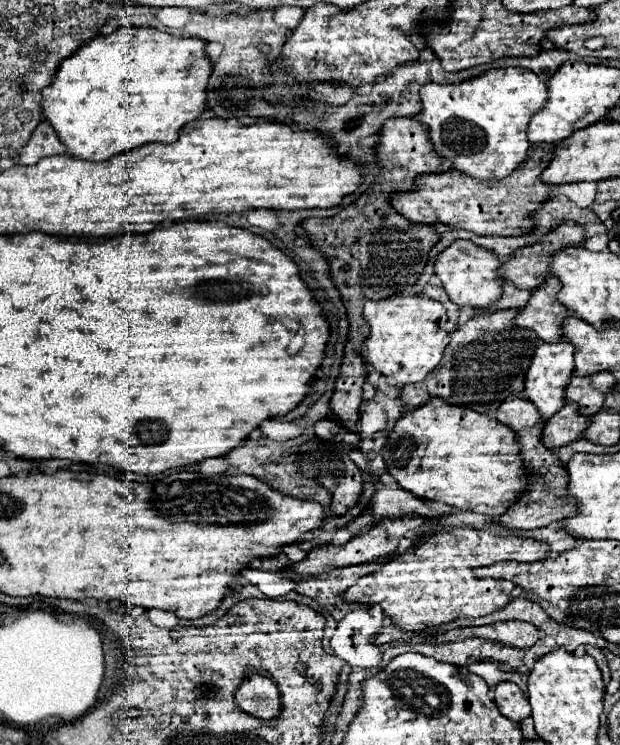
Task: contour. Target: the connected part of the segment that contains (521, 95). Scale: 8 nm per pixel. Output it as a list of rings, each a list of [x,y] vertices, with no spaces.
[[[500,67],[454,85],[426,83],[420,87],[422,111],[416,119],[428,127],[434,151],[452,163],[452,169],[474,179],[500,181],[524,159],[530,147],[526,127],[532,111],[540,109],[548,91],[530,69]]]

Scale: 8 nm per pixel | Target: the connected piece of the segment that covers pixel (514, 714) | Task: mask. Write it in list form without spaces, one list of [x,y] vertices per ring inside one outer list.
[[[502,681],[494,689],[494,701],[500,713],[512,721],[522,721],[530,715],[530,703],[516,683]]]

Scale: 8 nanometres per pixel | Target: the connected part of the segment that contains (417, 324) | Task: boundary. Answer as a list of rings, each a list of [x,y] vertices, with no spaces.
[[[390,295],[382,301],[364,303],[364,319],[370,325],[370,335],[364,341],[364,357],[376,371],[390,377],[394,387],[422,381],[442,359],[448,345],[448,317],[440,301],[426,295]]]

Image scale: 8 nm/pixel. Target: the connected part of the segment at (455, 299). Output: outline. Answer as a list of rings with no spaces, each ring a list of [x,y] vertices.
[[[456,239],[448,249],[438,253],[438,257],[434,261],[434,273],[442,281],[442,287],[448,293],[452,303],[456,303],[460,307],[464,307],[464,305],[488,307],[490,303],[498,301],[502,295],[502,281],[496,275],[498,265],[500,265],[500,261],[488,249],[482,249],[482,247],[474,245],[472,241]]]

